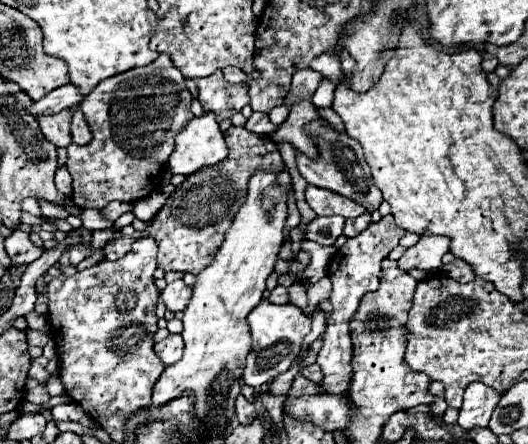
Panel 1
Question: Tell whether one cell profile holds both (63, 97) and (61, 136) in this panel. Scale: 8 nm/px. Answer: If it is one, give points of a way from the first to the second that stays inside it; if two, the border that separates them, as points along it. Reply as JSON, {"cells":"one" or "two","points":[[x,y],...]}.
{"cells":"two","points":[[38,118],[43,115],[56,115],[57,113],[63,111],[63,109],[70,109]]}

